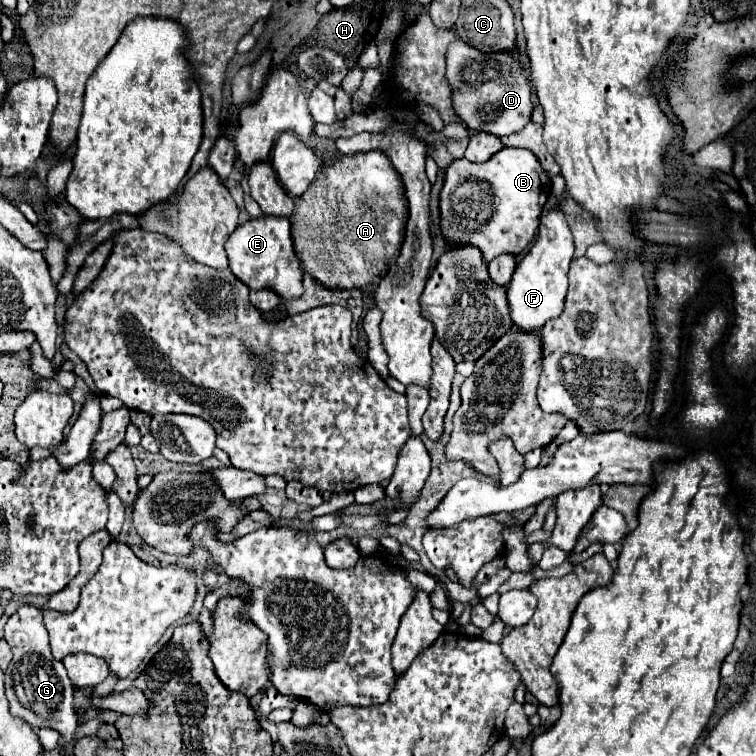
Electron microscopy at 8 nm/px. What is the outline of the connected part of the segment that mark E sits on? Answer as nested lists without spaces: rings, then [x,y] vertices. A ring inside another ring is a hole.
[[[260,216],[244,222],[232,232],[224,244],[228,256],[228,268],[236,278],[240,278],[250,290],[268,288],[276,292],[282,300],[294,300],[304,294],[300,260],[292,248],[290,222],[278,216]]]

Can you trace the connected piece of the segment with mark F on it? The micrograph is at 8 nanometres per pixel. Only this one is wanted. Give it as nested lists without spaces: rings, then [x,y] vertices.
[[[562,176],[552,178],[552,194],[558,198],[558,204],[554,210],[550,210],[548,214],[542,216],[538,240],[516,264],[512,280],[508,282],[508,308],[512,314],[512,324],[518,332],[542,330],[542,326],[548,320],[560,316],[560,312],[564,308],[564,298],[566,298],[566,290],[568,290],[568,270],[570,270],[570,262],[574,258],[574,242],[572,242],[572,232],[566,224],[564,212],[560,208],[562,194],[564,194],[564,178]]]

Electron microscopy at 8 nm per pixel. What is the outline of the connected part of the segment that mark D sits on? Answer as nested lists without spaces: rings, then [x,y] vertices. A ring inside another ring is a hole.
[[[452,42],[446,50],[446,76],[452,88],[452,106],[458,118],[474,132],[488,132],[494,136],[508,136],[520,132],[532,114],[534,86],[530,82],[528,66],[518,62],[520,58],[508,52],[484,54],[464,44]],[[472,74],[474,82],[468,82]]]

